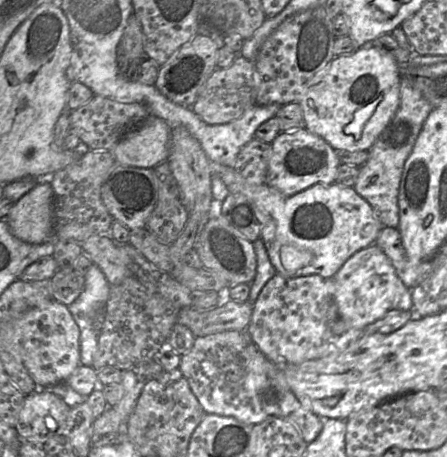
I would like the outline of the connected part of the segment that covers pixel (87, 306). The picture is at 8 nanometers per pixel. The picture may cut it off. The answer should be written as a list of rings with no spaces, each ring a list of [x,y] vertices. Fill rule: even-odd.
[[[92,263],[84,275],[82,293],[67,306],[80,330],[81,365],[92,366],[93,364],[110,291],[111,285],[106,276],[96,264]]]

